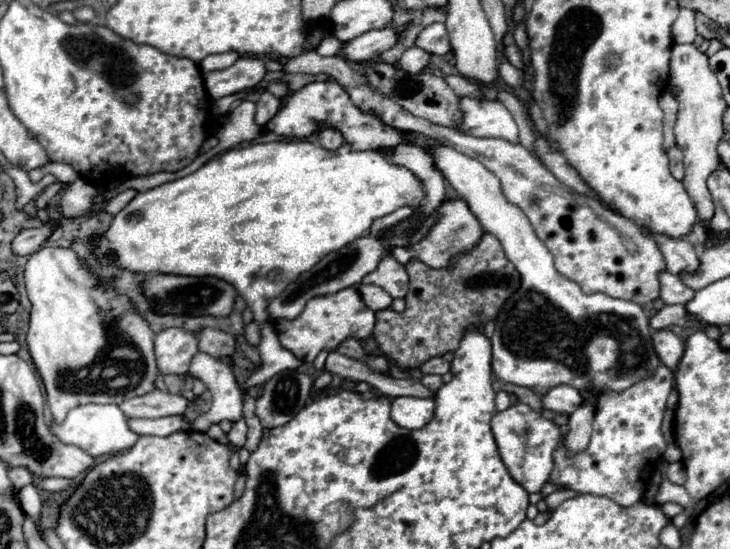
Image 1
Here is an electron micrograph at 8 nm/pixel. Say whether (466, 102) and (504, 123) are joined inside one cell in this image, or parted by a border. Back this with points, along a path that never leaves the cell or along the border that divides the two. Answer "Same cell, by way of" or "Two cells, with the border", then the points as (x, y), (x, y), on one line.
Same cell, by way of (489, 116), (504, 122)

